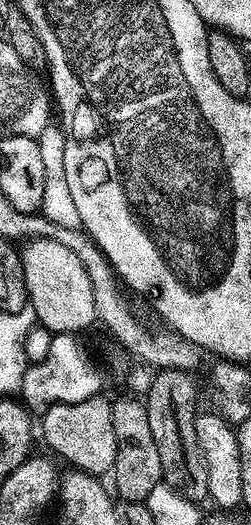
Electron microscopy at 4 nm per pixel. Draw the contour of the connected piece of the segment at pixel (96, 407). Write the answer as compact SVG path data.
M99 394L92 398L84 398L84 402L68 402L67 404L49 405L40 416L40 436L46 439L59 461L67 460L77 471L86 472L90 476L105 477L113 469L116 462L116 430L112 430L112 403Z

